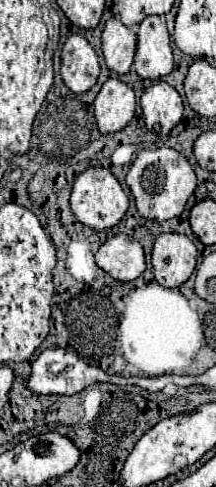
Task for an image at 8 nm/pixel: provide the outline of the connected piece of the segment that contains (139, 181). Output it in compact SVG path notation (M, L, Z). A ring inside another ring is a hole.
M172 148L140 150L126 174L126 184L136 200L136 208L142 218L170 220L182 214L188 198L196 188L196 174L188 160Z

